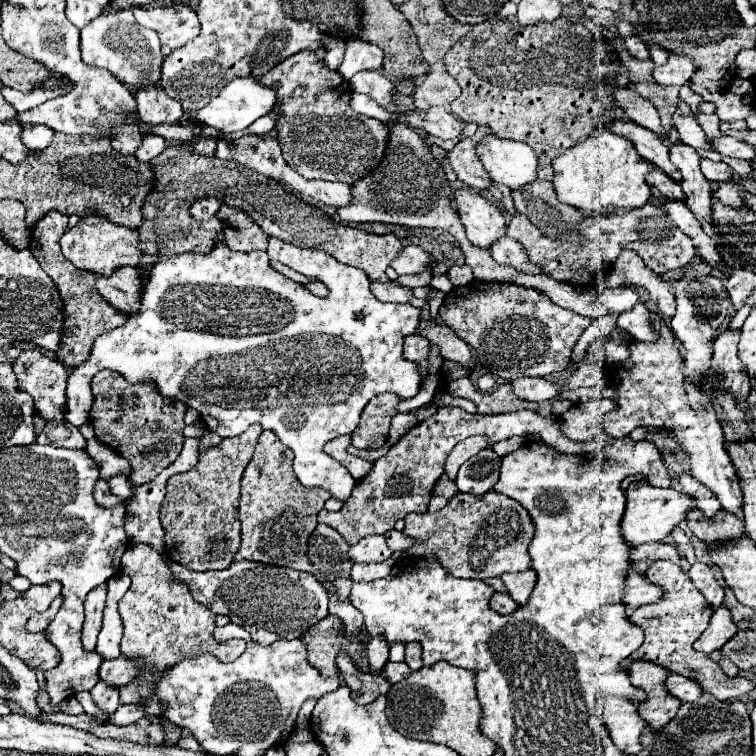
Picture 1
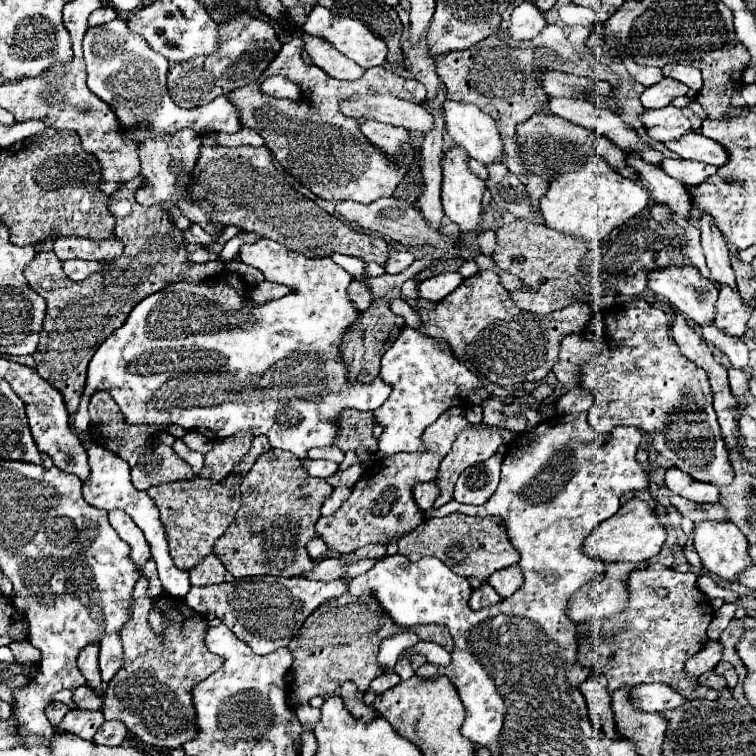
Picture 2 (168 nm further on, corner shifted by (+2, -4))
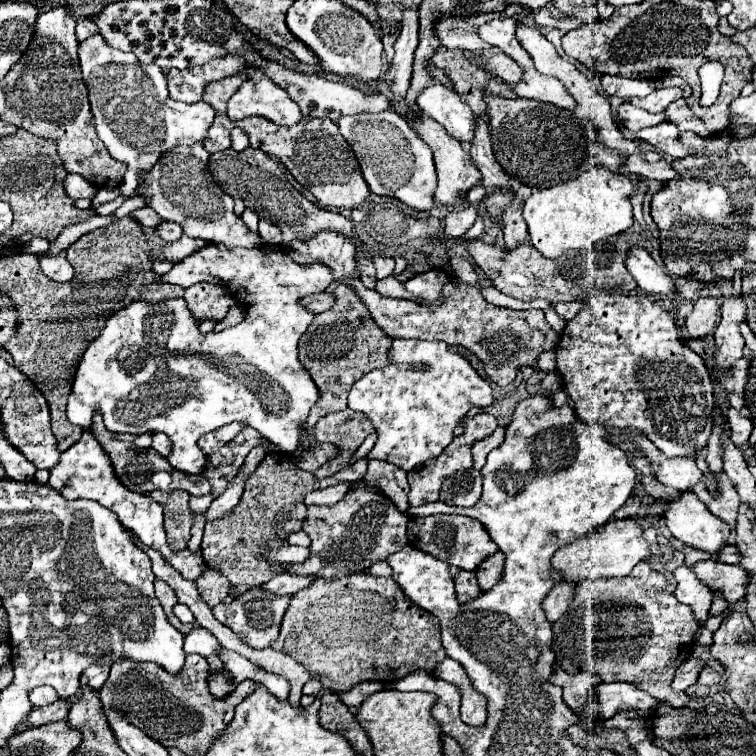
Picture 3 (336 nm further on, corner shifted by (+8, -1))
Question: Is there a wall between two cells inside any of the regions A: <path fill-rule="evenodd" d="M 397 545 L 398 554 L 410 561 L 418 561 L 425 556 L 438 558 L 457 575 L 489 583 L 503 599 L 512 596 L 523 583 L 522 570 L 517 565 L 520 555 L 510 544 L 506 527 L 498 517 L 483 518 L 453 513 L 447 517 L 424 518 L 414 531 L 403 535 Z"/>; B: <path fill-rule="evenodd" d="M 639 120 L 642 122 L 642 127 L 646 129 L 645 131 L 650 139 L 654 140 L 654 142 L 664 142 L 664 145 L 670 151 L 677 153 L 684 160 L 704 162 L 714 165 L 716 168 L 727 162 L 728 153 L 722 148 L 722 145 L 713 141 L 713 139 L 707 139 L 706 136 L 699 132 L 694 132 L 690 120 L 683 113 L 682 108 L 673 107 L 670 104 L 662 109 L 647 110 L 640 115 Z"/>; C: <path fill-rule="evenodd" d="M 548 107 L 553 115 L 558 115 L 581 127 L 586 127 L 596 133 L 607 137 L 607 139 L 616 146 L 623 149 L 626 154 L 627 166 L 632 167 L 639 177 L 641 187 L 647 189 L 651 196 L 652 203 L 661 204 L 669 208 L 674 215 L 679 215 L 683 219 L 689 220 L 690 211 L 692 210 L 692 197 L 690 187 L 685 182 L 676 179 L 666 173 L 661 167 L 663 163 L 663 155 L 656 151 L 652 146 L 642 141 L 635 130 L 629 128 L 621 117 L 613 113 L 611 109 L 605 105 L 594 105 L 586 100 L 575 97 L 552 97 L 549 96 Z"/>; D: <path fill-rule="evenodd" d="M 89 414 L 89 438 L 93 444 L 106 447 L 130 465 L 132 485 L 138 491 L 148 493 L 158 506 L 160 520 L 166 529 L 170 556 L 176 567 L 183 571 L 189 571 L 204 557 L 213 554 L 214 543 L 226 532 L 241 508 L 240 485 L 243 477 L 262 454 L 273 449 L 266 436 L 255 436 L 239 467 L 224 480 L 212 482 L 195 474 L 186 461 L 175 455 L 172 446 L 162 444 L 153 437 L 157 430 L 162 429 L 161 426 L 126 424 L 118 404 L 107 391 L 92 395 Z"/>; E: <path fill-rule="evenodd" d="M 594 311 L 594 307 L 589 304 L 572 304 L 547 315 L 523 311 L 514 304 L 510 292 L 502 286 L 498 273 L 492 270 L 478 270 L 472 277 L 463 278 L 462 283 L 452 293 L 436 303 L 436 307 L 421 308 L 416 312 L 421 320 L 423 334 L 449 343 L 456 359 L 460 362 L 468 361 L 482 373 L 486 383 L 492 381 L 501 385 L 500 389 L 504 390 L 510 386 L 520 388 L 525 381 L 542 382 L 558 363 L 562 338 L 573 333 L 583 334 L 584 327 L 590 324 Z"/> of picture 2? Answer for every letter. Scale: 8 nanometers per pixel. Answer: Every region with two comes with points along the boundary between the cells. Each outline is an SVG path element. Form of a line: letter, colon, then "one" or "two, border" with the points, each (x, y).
A: two, border (516, 564), (510, 564), (496, 570), (487, 581)
B: two, border (691, 130), (685, 132), (680, 137), (662, 141)
C: two, border (625, 152), (634, 151), (647, 162), (660, 166)
D: two, border (197, 476), (190, 480), (174, 480), (155, 484), (145, 492)
E: one

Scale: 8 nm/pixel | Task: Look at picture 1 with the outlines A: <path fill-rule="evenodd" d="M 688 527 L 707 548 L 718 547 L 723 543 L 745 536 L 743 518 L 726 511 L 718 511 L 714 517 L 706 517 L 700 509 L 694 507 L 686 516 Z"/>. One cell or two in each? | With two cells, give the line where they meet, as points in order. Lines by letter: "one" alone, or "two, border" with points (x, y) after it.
A: one

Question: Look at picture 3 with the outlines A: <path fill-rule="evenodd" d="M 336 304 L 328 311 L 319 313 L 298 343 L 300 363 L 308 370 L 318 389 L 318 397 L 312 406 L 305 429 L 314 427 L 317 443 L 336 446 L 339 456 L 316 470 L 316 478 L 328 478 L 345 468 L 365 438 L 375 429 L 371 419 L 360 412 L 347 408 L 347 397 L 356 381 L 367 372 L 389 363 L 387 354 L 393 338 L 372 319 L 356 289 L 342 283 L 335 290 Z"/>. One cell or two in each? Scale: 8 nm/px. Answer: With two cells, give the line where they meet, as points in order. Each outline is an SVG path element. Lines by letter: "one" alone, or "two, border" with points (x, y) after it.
A: two, border (346, 407), (322, 415), (315, 422), (314, 426)

